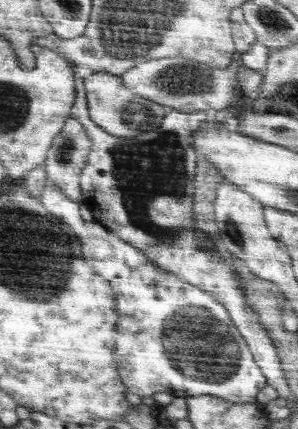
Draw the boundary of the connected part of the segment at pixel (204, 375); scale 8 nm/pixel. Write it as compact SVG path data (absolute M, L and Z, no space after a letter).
M45 185L39 200L51 215L67 223L77 233L77 237L81 237L81 243L85 245L81 251L85 253L85 257L89 257L89 261L93 261L93 269L97 269L97 273L101 273L107 281L113 281L113 293L117 293L117 310L121 309L118 321L123 321L125 325L119 325L121 329L117 333L117 371L121 373L121 377L125 377L125 387L129 389L129 393L143 397L165 391L174 398L221 396L238 404L257 402L257 397L261 397L261 389L269 385L269 377L264 377L260 367L256 365L255 354L237 330L228 307L217 302L207 290L161 269L161 266L153 265L154 262L145 257L140 249L129 245L111 230L107 231L106 226L83 220L79 214L79 203L56 185Z

